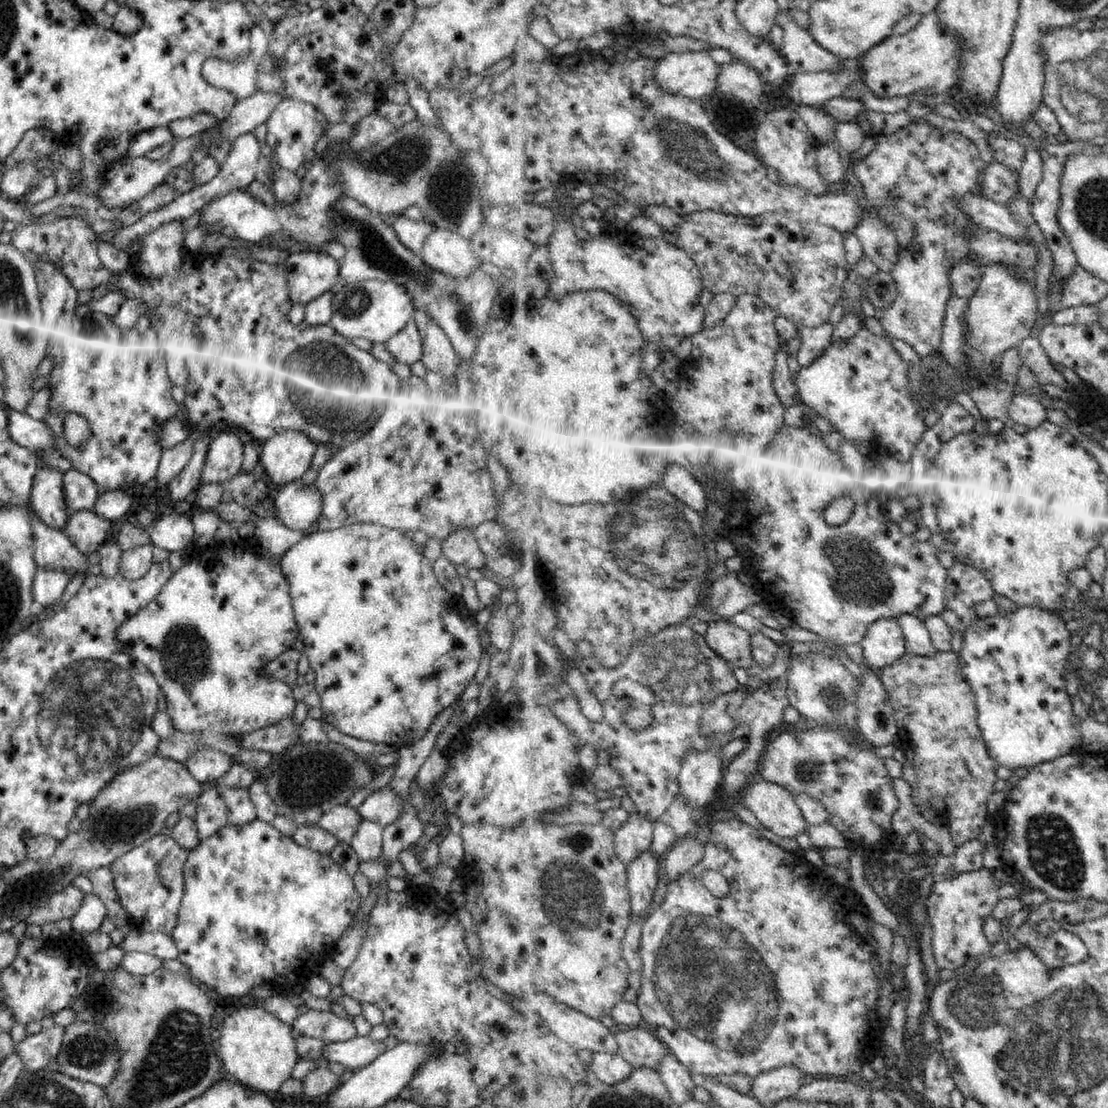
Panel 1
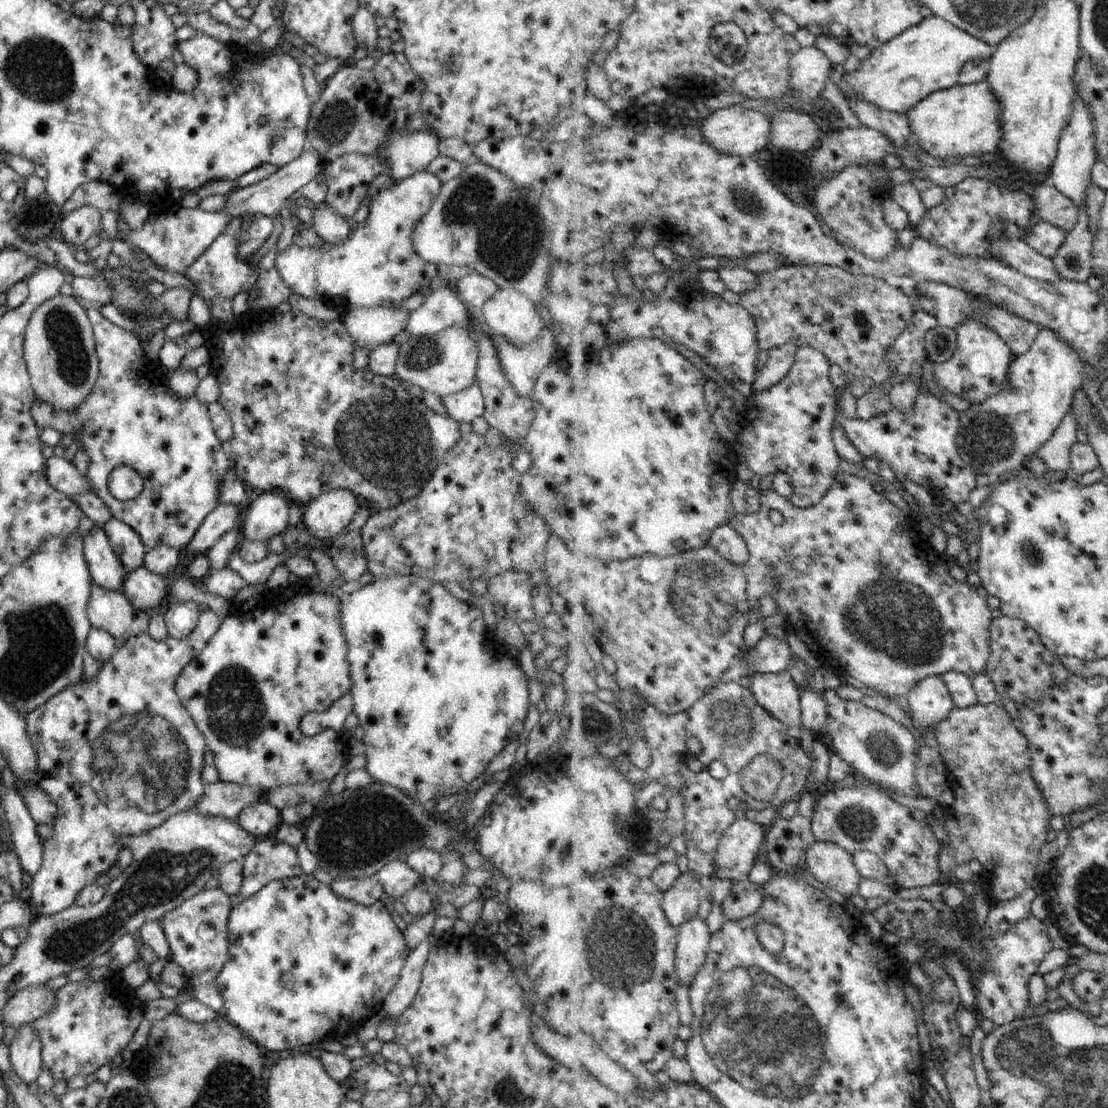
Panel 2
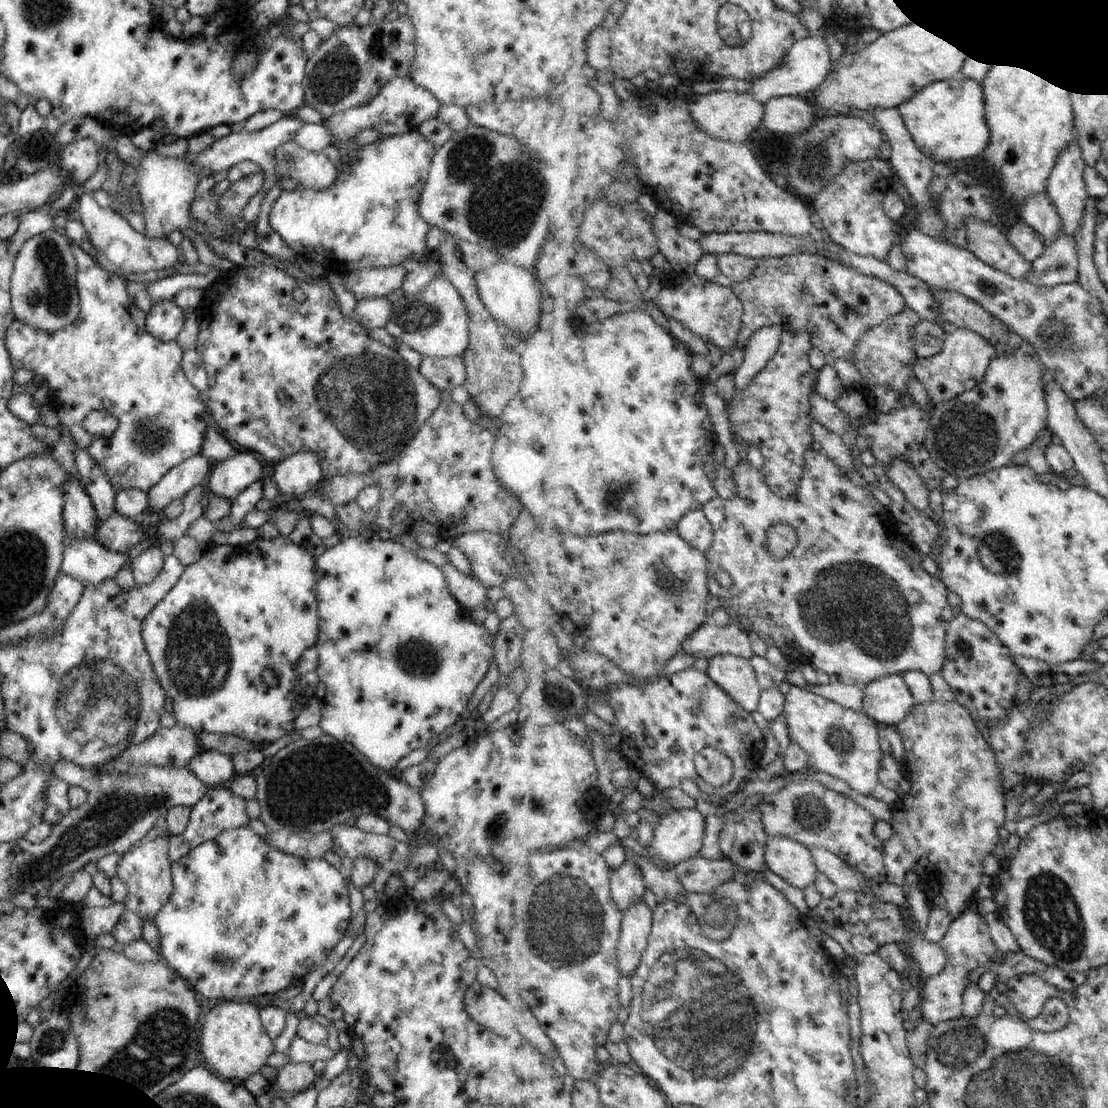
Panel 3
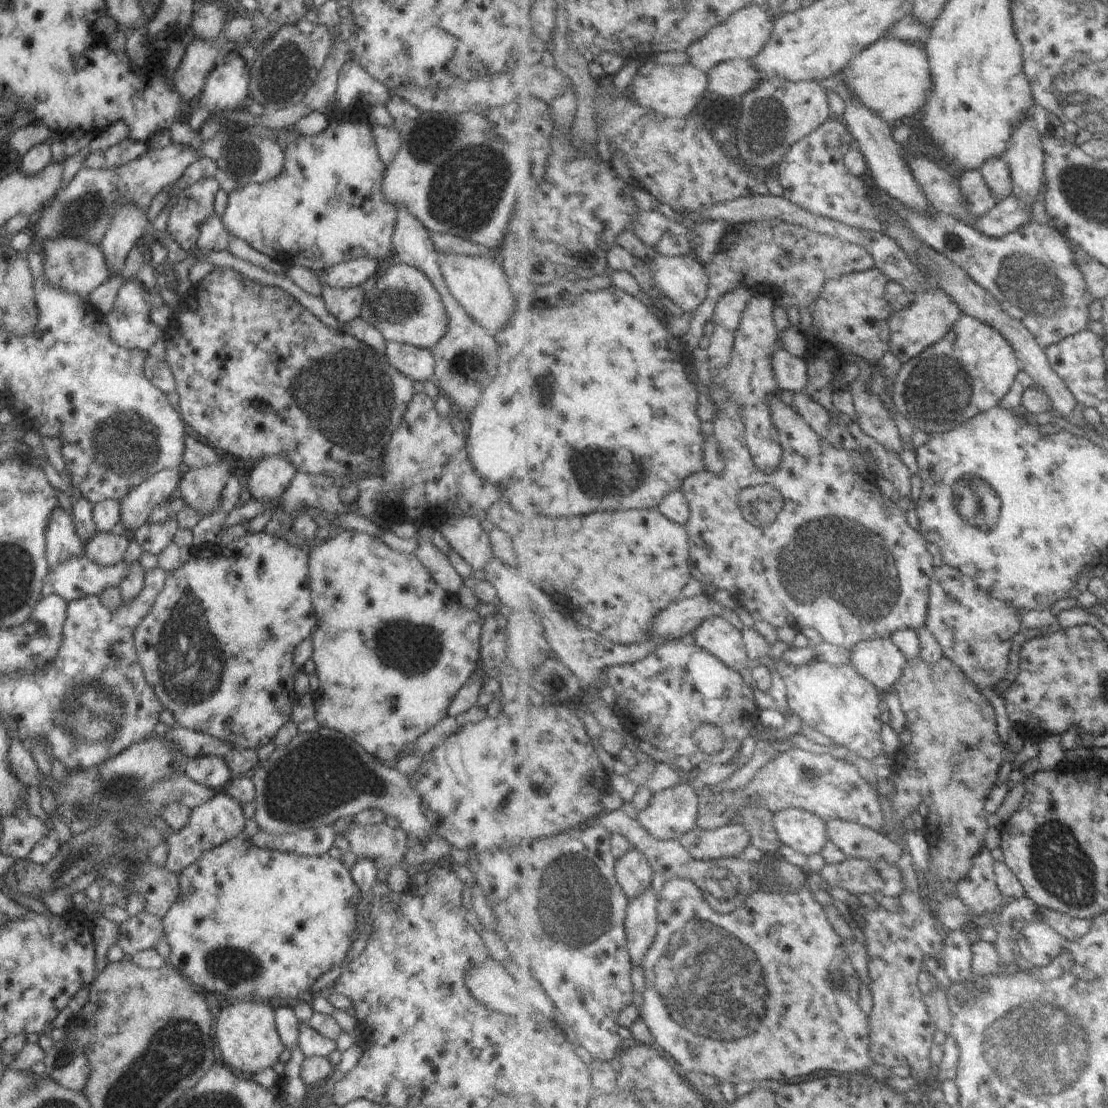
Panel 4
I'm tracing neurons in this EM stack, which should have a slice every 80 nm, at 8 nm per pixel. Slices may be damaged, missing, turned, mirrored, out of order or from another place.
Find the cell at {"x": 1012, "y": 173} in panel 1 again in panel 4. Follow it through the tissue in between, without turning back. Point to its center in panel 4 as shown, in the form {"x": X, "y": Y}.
{"x": 982, "y": 201}

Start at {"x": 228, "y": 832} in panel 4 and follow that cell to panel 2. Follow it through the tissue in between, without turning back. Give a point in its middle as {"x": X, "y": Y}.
{"x": 269, "y": 859}

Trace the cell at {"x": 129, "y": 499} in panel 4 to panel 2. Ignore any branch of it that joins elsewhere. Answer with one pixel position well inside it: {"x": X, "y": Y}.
{"x": 220, "y": 521}

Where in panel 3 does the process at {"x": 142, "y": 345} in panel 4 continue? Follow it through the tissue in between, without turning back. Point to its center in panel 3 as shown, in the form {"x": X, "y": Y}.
{"x": 164, "y": 320}

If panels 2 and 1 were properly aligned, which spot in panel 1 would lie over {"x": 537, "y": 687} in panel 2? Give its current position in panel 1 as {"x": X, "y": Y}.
{"x": 489, "y": 637}

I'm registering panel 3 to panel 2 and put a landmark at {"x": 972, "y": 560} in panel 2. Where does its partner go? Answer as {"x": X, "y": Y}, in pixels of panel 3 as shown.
{"x": 940, "y": 556}

